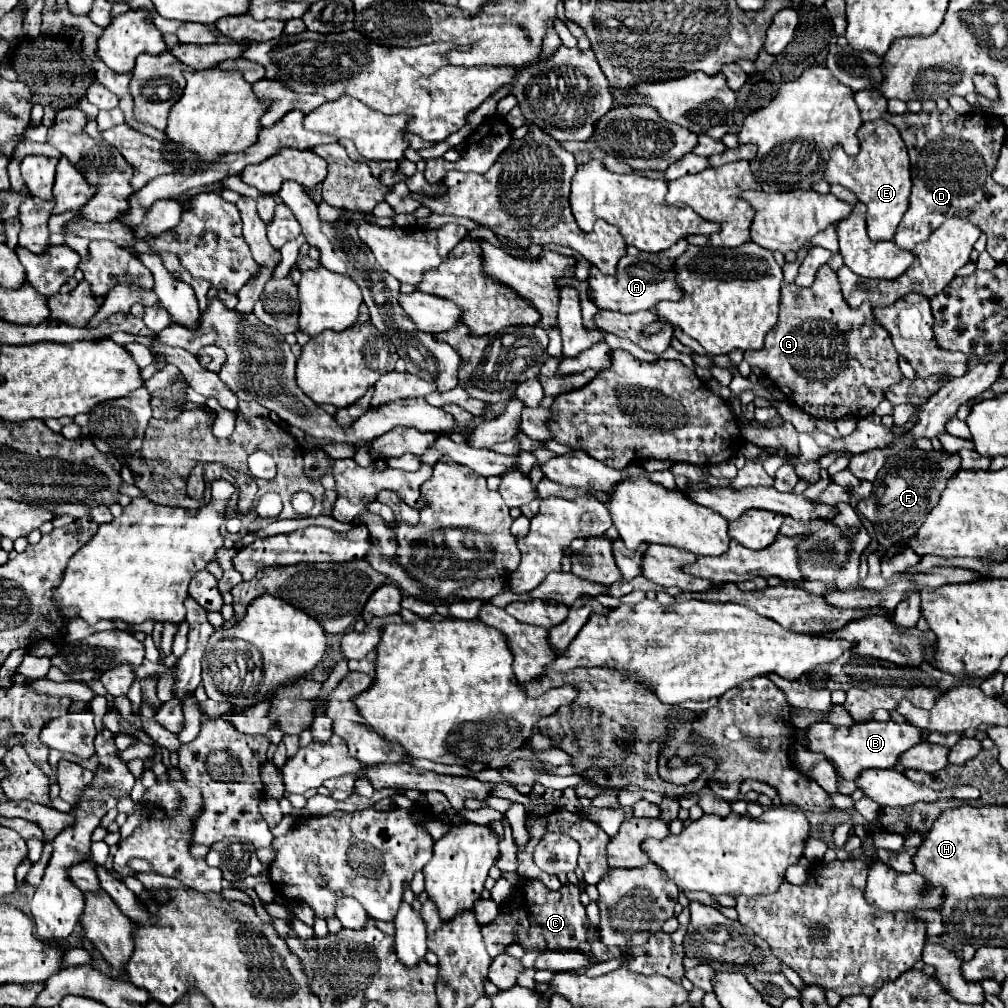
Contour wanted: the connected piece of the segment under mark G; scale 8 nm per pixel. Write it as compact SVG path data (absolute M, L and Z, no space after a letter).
M822 265L816 273L816 281L810 287L798 287L782 283L780 299L780 321L768 331L764 347L758 351L746 351L744 359L762 371L784 397L800 407L814 419L842 419L842 417L868 417L886 399L886 389L890 385L902 383L904 375L898 365L898 351L892 347L892 339L884 327L880 327L872 317L872 307L862 303L858 309L850 309L840 293L838 277L828 267Z

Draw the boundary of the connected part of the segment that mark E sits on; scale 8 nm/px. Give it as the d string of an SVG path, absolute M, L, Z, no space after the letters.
M884 119L862 123L858 129L858 141L860 153L854 157L846 155L842 147L832 149L824 179L830 185L838 183L850 189L868 207L868 235L872 241L892 241L896 227L908 209L908 195L912 185L906 145L898 129Z

